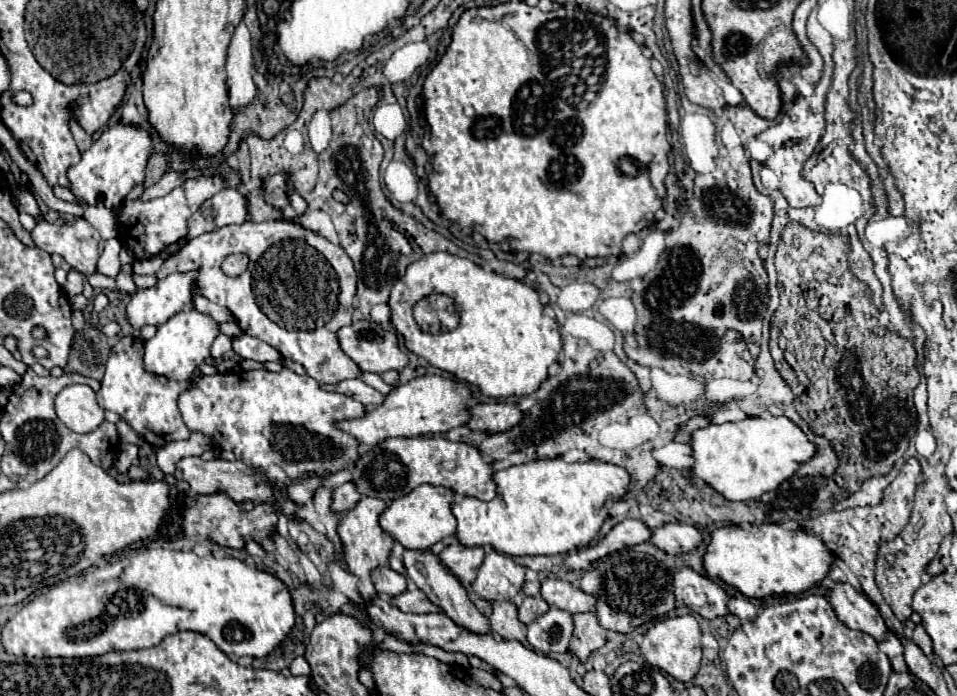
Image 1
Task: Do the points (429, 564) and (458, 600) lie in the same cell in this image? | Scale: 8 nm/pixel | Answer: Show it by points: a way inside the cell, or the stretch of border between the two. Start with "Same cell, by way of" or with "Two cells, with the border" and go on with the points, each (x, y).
Same cell, by way of (456, 597)

